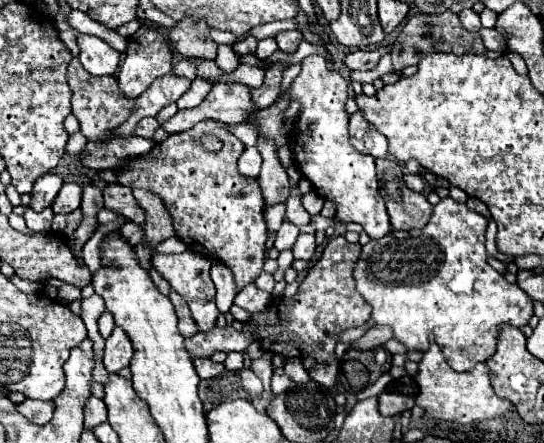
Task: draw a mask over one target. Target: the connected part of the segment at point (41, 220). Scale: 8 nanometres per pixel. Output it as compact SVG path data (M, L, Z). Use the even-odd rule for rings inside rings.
M50 207L44 209L42 213L34 213L32 209L26 209L26 213L24 213L26 225L28 225L28 229L32 229L32 231L50 231L52 217L54 217L54 213L52 213Z

